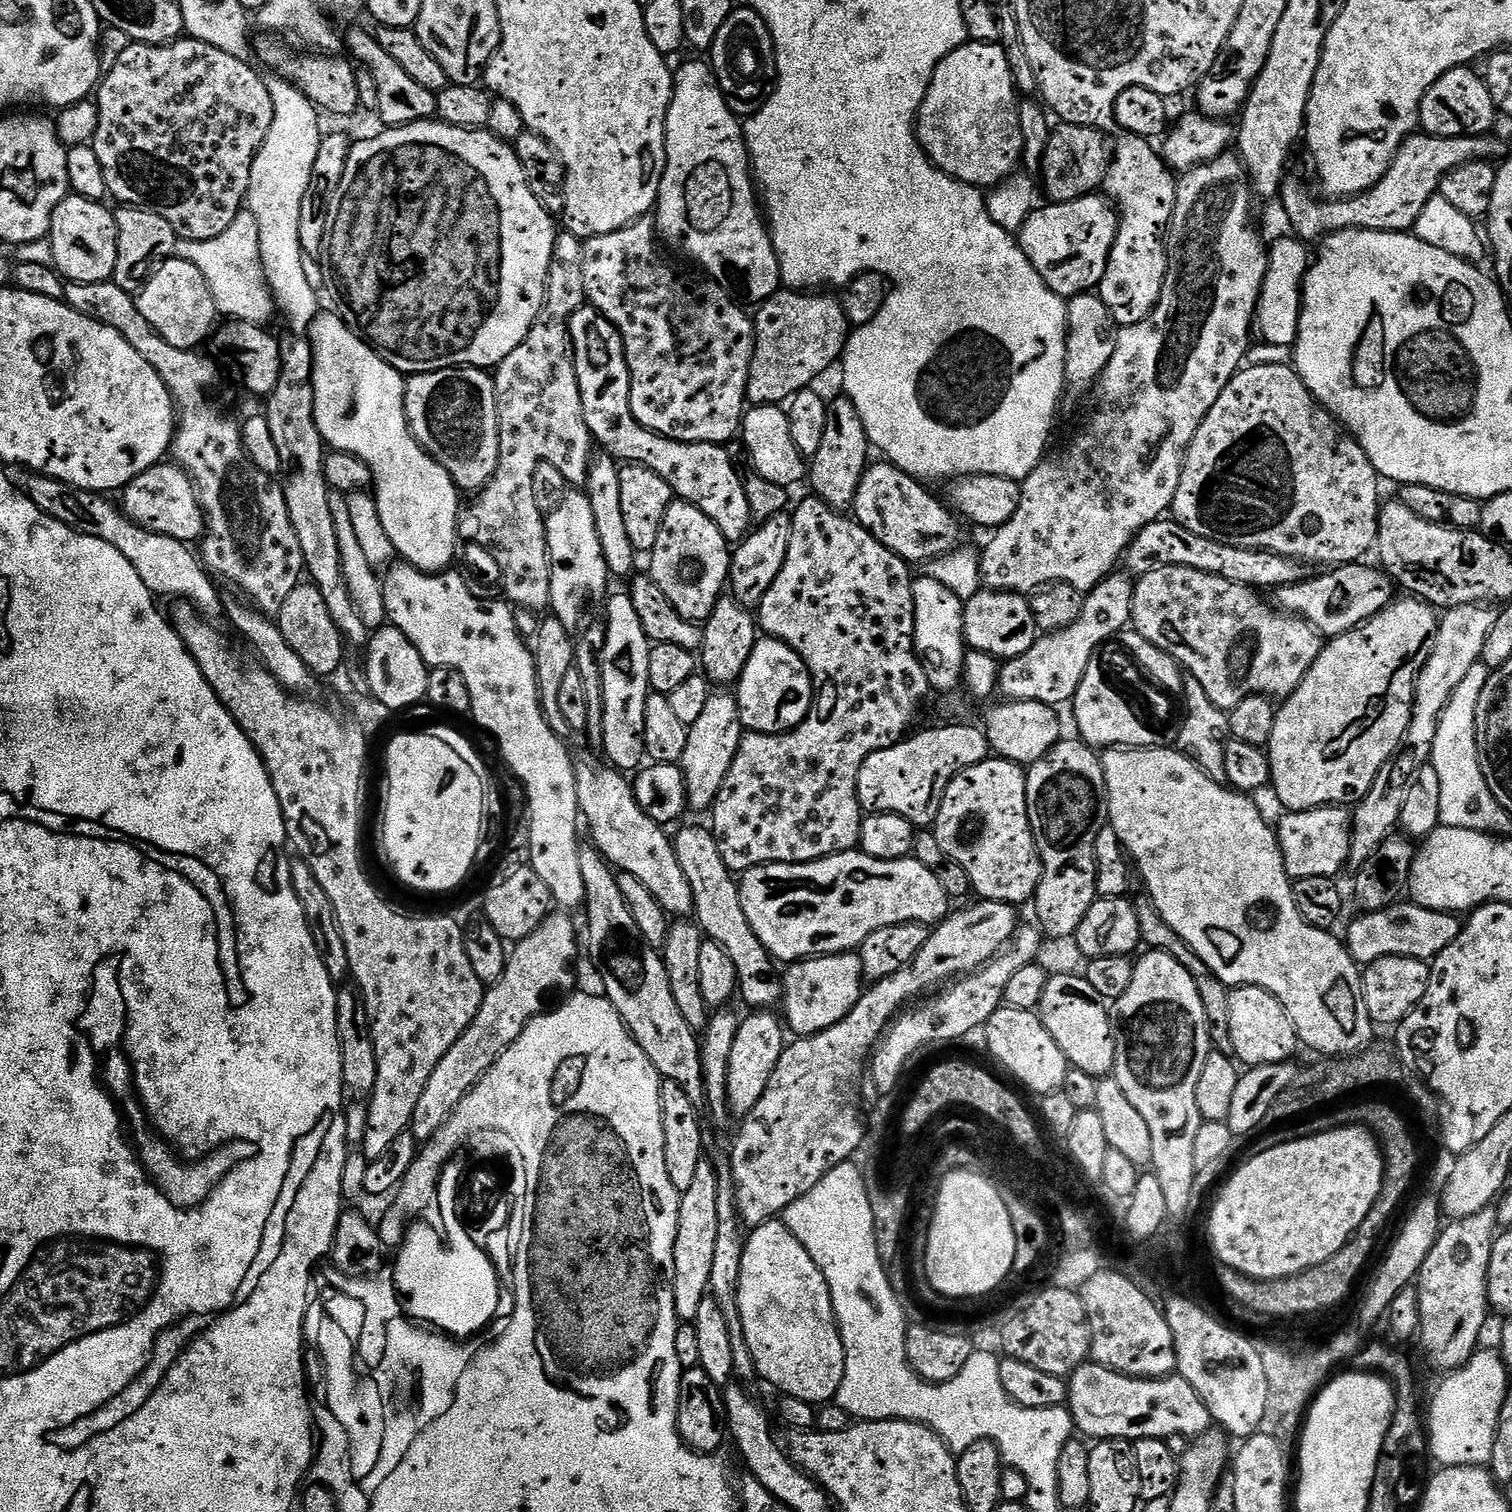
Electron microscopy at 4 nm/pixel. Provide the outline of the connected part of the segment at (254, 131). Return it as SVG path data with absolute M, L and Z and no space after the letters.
M181 38L173 40L171 44L138 44L129 43L126 50L122 50L122 54L118 58L118 62L114 62L114 66L107 69L103 73L102 79L98 85L98 91L95 93L94 102L98 106L98 130L94 134L91 145L94 154L98 154L98 162L102 166L102 174L106 177L106 186L108 187L108 196L111 199L120 201L121 205L131 206L134 208L145 208L154 214L158 214L162 218L166 218L166 222L172 224L173 230L176 231L177 237L181 240L209 240L210 238L218 238L218 234L222 234L222 230L226 230L238 218L238 214L245 207L248 198L248 187L250 186L250 166L254 166L254 158L258 154L258 150L262 146L262 142L266 138L266 134L270 130L270 122L274 122L274 102L270 102L270 90L266 90L266 82L261 73L256 73L257 69L253 65L246 62L238 62L238 58L234 58L230 54L226 54L222 50L218 50L214 46L210 46L206 42L198 42L191 38Z

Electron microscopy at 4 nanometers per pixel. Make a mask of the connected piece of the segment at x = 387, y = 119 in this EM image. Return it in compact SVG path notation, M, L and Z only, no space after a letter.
M356 28L349 36L346 36L347 55L351 57L357 65L368 68L372 71L374 82L378 85L378 102L380 103L374 110L375 115L380 115L381 125L388 128L401 128L403 124L413 124L419 120L430 120L436 116L436 93L426 90L426 86L418 86L386 50L376 41L375 35L363 32Z

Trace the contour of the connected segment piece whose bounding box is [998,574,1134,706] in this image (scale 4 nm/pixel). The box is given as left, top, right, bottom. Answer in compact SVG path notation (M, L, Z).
M1113 574L1093 592L1084 596L1079 618L1057 632L1041 635L1026 654L1003 661L998 692L1005 701L1038 702L1053 706L1067 705L1076 697L1078 686L1090 666L1094 650L1129 627L1132 619L1134 580L1131 575Z

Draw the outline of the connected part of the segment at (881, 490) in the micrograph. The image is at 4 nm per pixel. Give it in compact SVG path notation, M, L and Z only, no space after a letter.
M869 463L862 474L862 482L858 482L856 497L851 506L856 523L861 524L874 538L878 538L882 546L912 566L939 560L961 547L961 521L954 515L953 509L948 506L943 508L939 498L931 496L924 489L927 487L916 477L895 468L893 464L879 463Z

